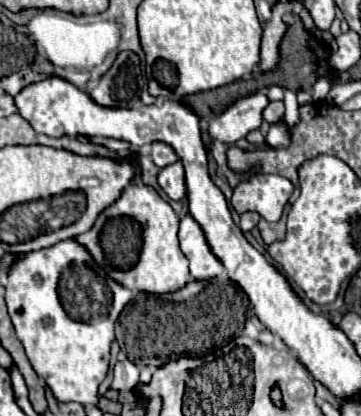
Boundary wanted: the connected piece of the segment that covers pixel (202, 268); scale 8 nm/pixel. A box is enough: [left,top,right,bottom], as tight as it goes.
[178,214,224,280]

